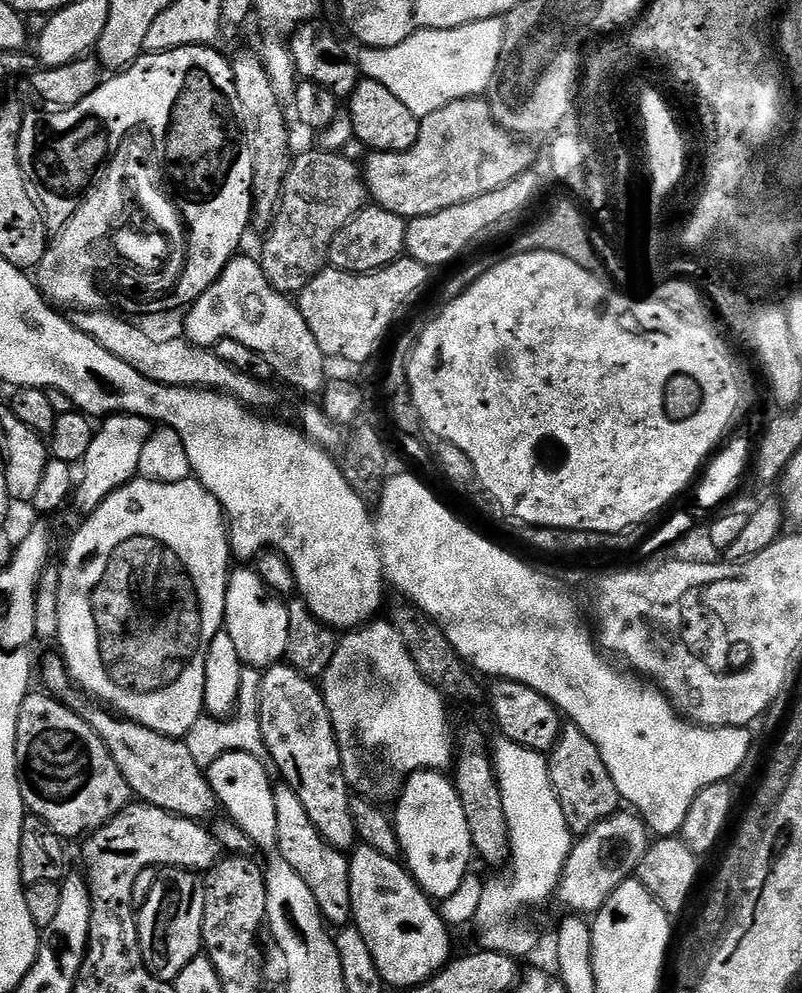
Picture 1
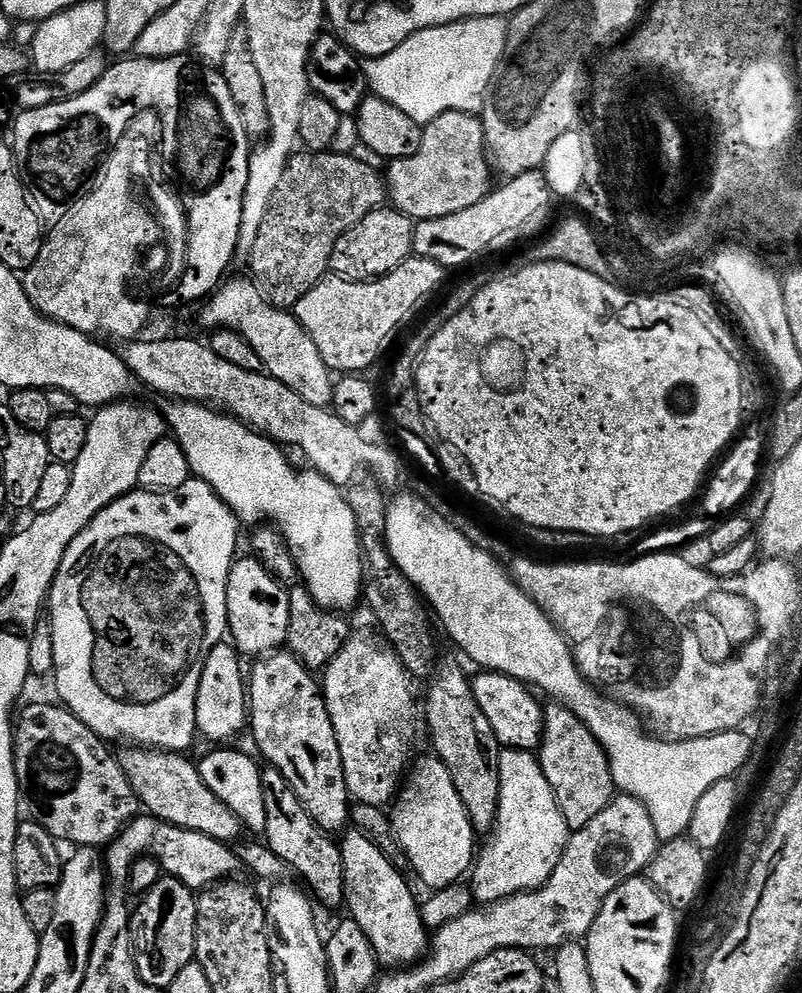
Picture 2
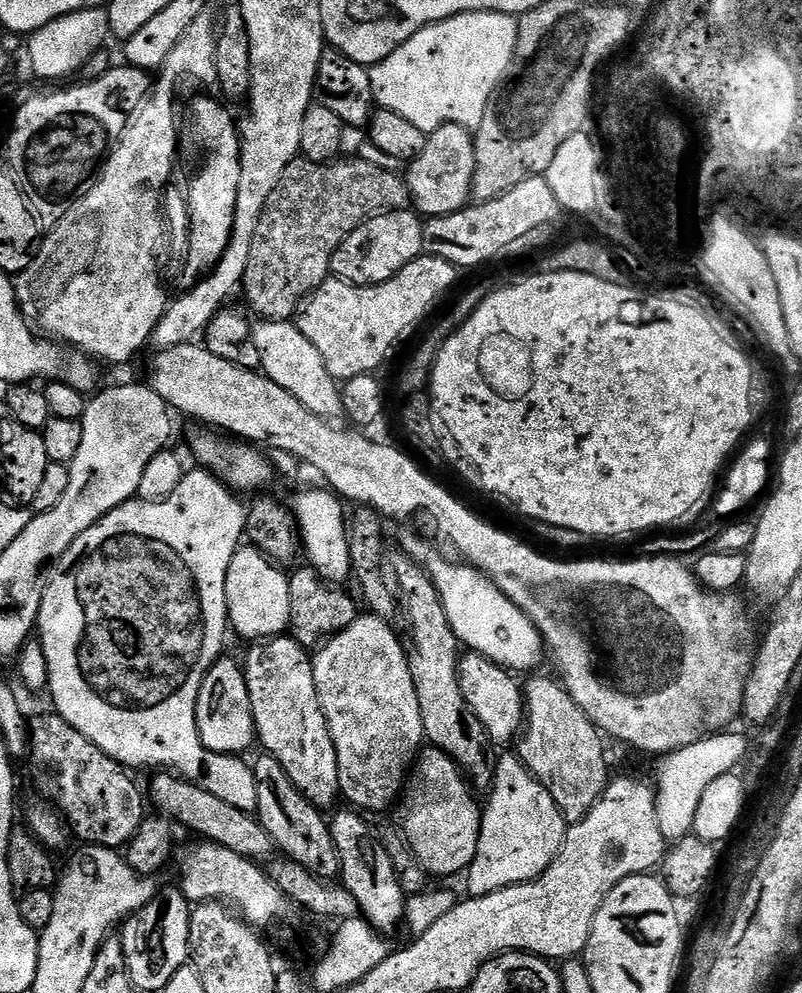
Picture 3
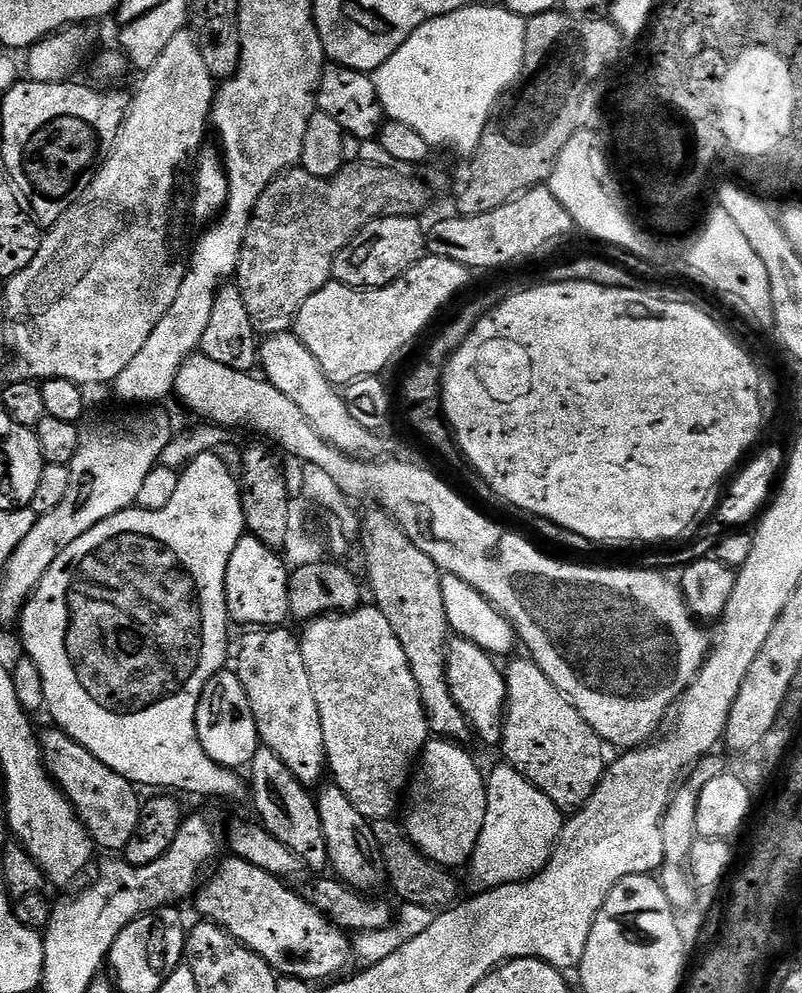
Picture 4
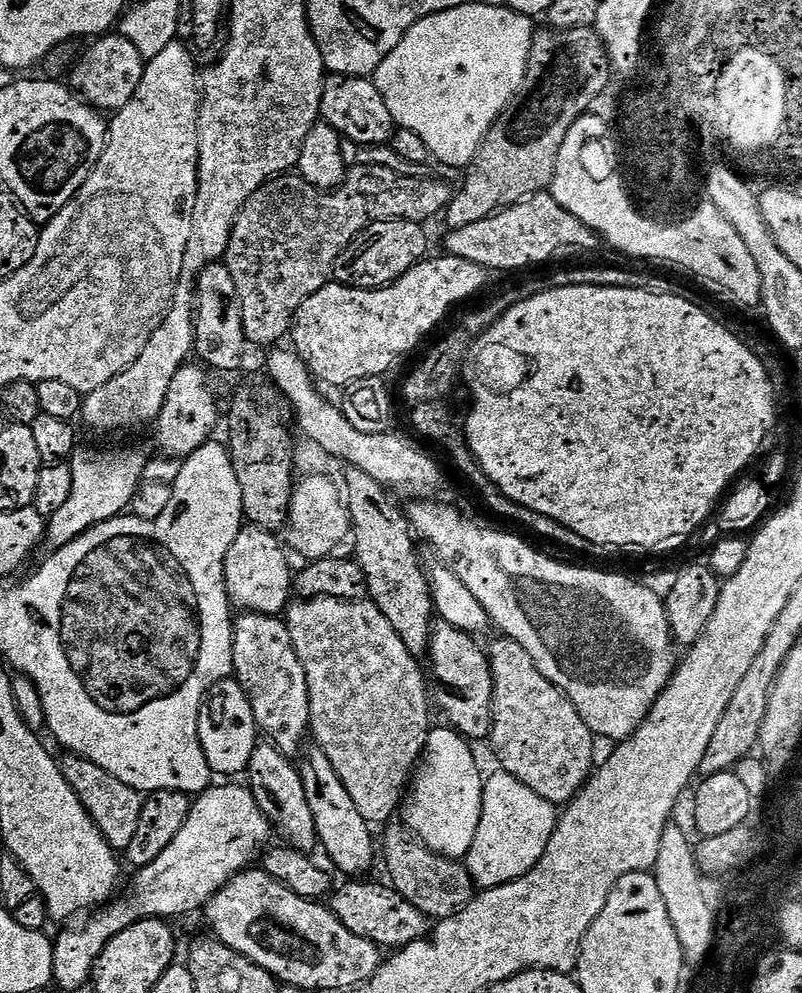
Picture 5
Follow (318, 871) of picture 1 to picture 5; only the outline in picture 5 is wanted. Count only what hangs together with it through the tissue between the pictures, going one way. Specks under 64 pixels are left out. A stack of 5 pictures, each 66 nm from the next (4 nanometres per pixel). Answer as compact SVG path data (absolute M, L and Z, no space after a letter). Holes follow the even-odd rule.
M271 742L257 743L254 754L246 769L247 787L252 790L252 797L258 802L262 814L272 825L275 835L281 836L283 843L300 852L315 853L318 848L314 814L306 798L306 786L302 786L300 769L289 757L282 755Z

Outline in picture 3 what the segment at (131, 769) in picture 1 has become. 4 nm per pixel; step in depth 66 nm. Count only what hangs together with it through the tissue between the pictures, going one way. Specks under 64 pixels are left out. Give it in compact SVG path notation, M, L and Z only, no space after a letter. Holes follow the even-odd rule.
M160 770L153 776L156 777L152 780L151 803L153 800L160 807L157 809L179 827L181 824L182 827L197 832L200 835L197 837L218 846L226 846L226 850L234 850L234 854L242 854L247 860L264 862L273 855L274 845L270 834L266 834L255 815L230 806L230 802L222 802L222 798L214 798L214 794L202 790L189 780L183 780L171 771Z

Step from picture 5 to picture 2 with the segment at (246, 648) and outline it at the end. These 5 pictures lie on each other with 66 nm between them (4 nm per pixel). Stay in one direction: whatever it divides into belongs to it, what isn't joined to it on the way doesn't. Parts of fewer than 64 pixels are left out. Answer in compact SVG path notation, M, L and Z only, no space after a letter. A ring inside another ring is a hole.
M277 650L255 661L252 673L246 676L250 701L250 734L260 747L260 756L276 768L290 782L294 794L304 803L306 814L314 818L317 826L329 834L340 834L350 824L350 797L346 786L346 774L342 770L342 754L338 750L338 738L330 714L326 710L324 693L317 677L308 667L287 650Z

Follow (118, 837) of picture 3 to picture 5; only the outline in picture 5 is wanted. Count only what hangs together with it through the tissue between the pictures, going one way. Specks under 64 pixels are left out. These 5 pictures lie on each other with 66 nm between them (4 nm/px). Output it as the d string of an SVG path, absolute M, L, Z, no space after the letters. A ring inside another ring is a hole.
M68 754L63 758L65 760L61 759L59 765L66 782L70 782L74 794L78 794L78 798L84 803L84 809L90 814L101 834L107 838L108 844L117 850L128 848L138 827L138 814L142 814L144 801L141 793L126 786L126 782L118 782L114 774L106 774L102 766L94 766L80 756Z

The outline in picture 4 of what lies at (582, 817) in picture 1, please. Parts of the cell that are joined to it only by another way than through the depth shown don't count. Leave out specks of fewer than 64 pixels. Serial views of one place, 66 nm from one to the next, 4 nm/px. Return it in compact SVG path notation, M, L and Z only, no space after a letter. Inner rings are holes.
M530 658L507 661L503 669L508 707L504 713L504 736L499 747L504 748L503 759L520 772L535 788L542 790L561 813L577 812L604 777L606 759L604 741L590 730L586 718L574 710L572 703L542 674Z

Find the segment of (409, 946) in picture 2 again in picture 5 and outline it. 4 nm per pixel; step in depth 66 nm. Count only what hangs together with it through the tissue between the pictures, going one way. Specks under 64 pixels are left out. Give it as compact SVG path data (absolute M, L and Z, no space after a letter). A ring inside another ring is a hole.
M315 746L309 747L303 753L298 767L302 786L306 786L310 810L314 814L316 839L322 852L324 848L325 854L332 859L331 867L337 873L345 872L345 877L348 878L360 878L368 874L372 868L372 859L375 856L377 859L378 856L377 841L376 844L372 841L374 828L366 818L362 818L362 814L358 814L346 786L342 786L342 778L338 778L338 770L330 766L330 758L326 758L324 751Z

